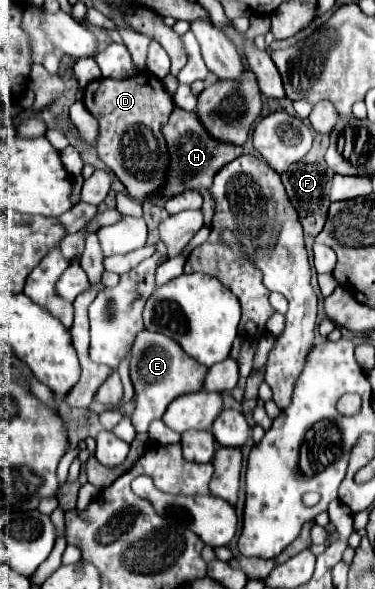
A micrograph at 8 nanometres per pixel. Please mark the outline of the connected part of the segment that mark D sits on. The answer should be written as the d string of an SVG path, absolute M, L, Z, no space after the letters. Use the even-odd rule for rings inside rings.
M141 72L123 80L99 78L85 86L83 104L99 120L97 154L123 182L129 196L139 202L149 202L151 196L161 194L171 164L161 126L173 112L173 98L163 82L151 72Z

